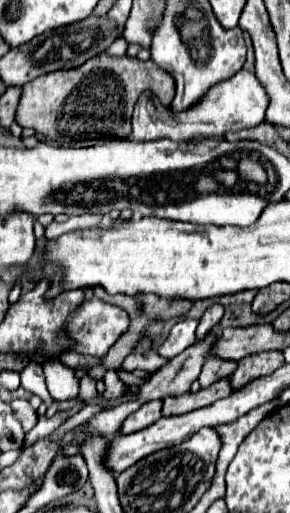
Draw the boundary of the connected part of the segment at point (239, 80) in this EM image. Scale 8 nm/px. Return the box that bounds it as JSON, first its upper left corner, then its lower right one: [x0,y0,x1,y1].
[130,68,269,142]

